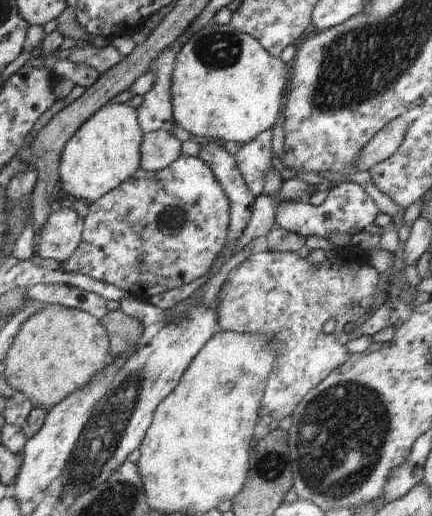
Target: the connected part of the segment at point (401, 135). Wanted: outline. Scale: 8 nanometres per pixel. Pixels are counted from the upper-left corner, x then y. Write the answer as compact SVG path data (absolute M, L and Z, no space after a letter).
M403 115L381 129L367 147L362 149L354 171L370 171L378 163L389 159L401 147L411 124L408 116Z

